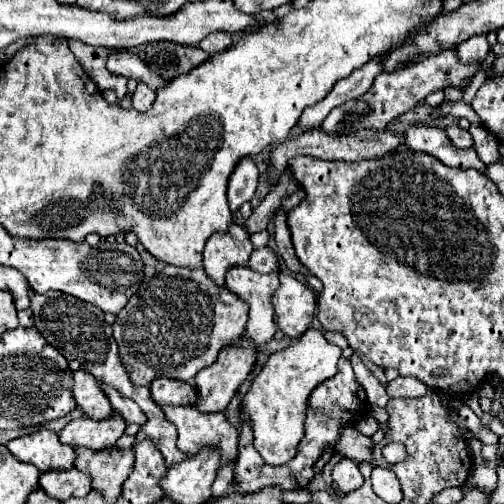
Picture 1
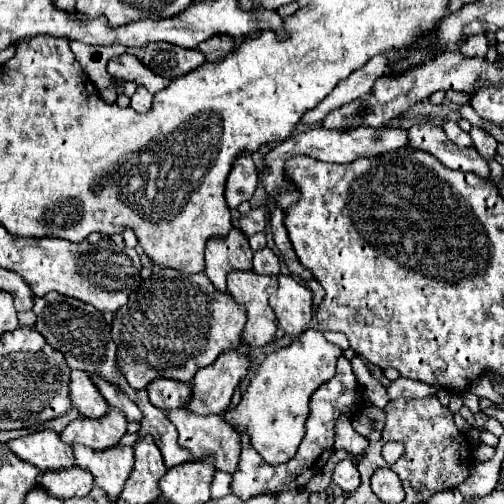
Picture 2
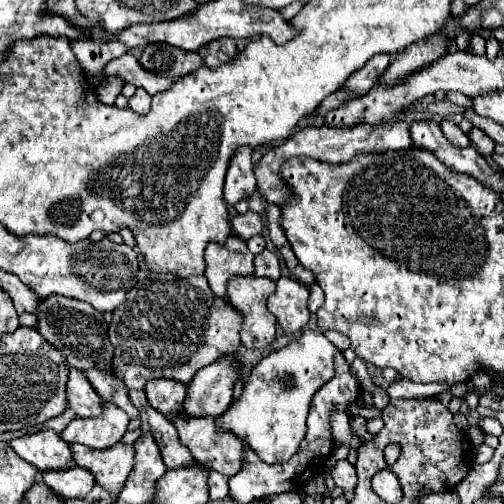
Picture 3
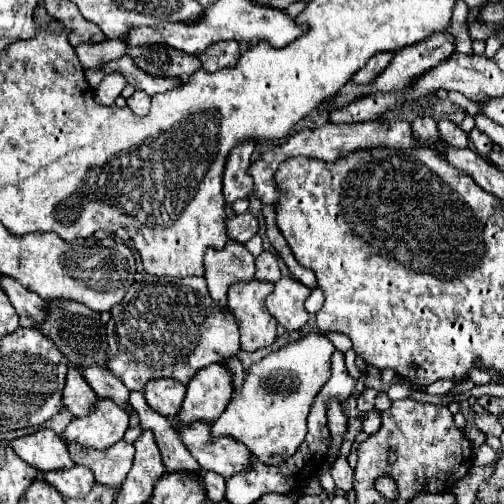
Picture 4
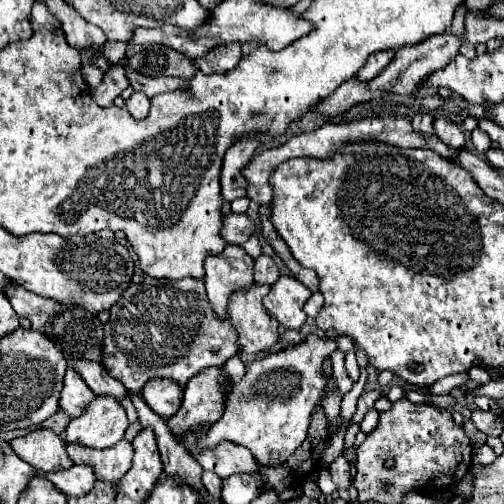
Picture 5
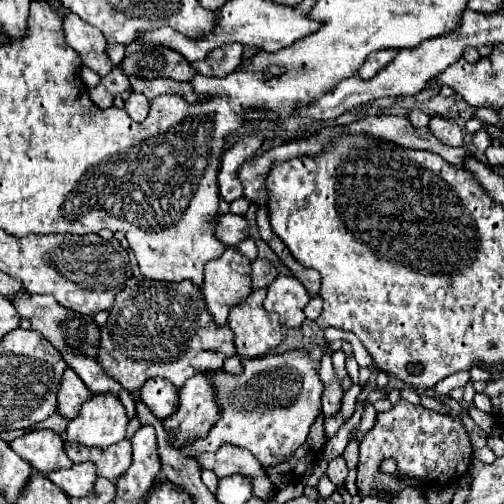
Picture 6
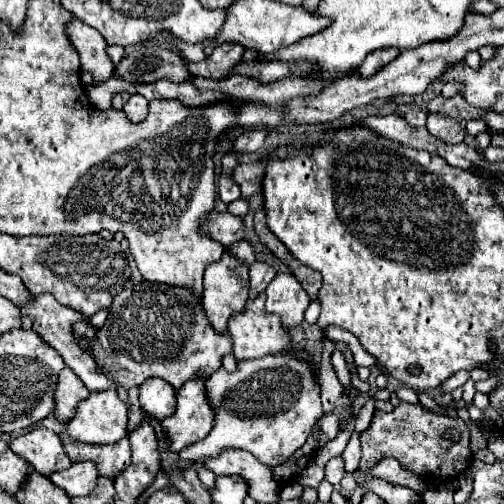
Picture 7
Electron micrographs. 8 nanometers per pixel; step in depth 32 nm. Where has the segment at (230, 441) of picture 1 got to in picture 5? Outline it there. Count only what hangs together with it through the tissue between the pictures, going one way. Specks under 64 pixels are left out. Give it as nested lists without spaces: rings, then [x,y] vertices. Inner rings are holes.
[[[202,432],[188,434],[184,438],[184,446],[192,452],[192,456],[198,460],[198,464],[204,470],[216,472],[220,478],[228,478],[232,474],[256,474],[258,462],[254,460],[252,452],[248,448],[232,444],[232,442],[220,442],[214,450],[196,450],[196,442],[202,438]]]

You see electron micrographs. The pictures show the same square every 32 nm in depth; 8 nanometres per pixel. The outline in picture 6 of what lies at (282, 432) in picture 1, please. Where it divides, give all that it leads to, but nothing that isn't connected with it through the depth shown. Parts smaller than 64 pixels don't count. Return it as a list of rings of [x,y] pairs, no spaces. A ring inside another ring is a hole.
[[[341,341],[312,346],[310,350],[290,350],[284,354],[268,354],[254,360],[242,360],[242,374],[234,376],[218,370],[212,376],[214,392],[218,392],[220,418],[206,438],[184,446],[188,458],[204,452],[216,452],[222,444],[250,450],[266,468],[286,462],[298,446],[304,444],[312,422],[322,412],[322,382],[318,376],[320,358],[328,350],[340,350]]]

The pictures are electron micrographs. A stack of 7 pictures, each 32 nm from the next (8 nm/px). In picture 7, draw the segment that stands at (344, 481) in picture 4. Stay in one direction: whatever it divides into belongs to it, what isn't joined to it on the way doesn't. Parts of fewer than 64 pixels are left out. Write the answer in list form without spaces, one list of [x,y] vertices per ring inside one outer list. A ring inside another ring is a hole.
[[[338,456],[338,458],[330,458],[328,464],[326,464],[326,468],[324,468],[324,478],[326,478],[330,484],[338,484],[344,474],[346,474],[346,470],[344,470],[342,458],[340,458],[340,456]]]

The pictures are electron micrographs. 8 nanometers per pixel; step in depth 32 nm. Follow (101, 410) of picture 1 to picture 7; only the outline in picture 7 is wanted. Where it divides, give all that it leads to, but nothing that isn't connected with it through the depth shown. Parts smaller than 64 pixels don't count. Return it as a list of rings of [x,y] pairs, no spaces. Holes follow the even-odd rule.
[[[64,368],[58,376],[58,386],[54,392],[54,416],[60,422],[72,420],[76,414],[76,406],[80,400],[88,398],[88,388],[82,384],[82,380],[70,370]]]

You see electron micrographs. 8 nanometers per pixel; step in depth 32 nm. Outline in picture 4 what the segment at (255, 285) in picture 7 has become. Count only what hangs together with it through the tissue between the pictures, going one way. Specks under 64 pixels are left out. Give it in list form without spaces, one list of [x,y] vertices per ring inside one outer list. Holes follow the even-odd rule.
[[[262,252],[256,258],[256,274],[254,274],[254,278],[256,280],[266,280],[266,282],[280,280],[280,268],[278,268],[278,262],[276,262],[274,254]]]

